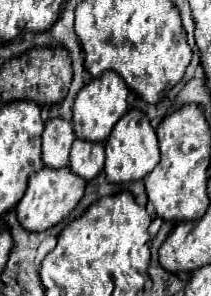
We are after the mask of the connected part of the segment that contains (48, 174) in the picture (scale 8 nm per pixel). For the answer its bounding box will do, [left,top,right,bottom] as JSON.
[16,166,86,232]

